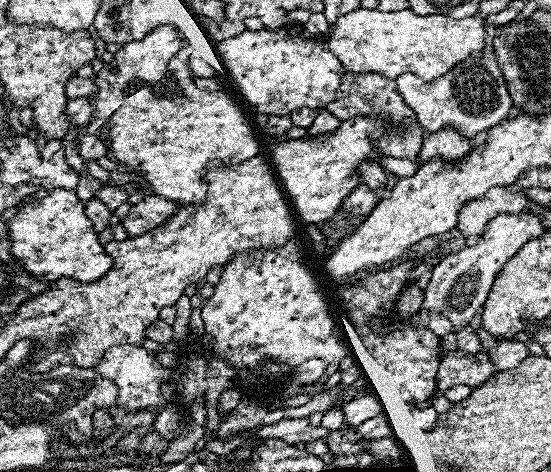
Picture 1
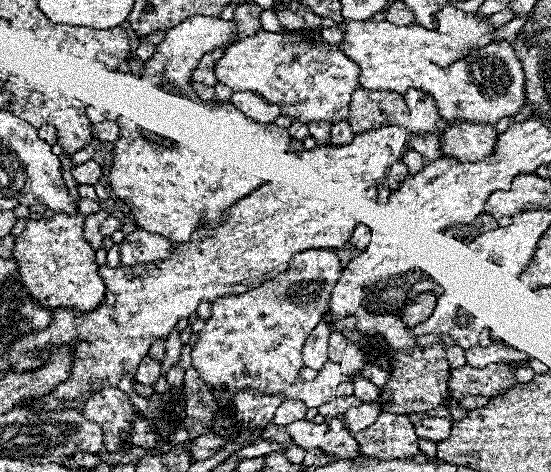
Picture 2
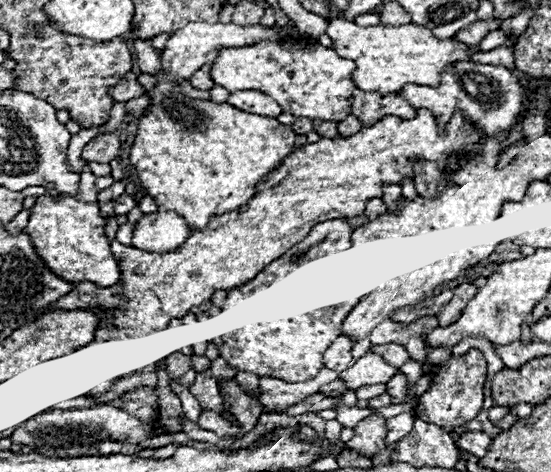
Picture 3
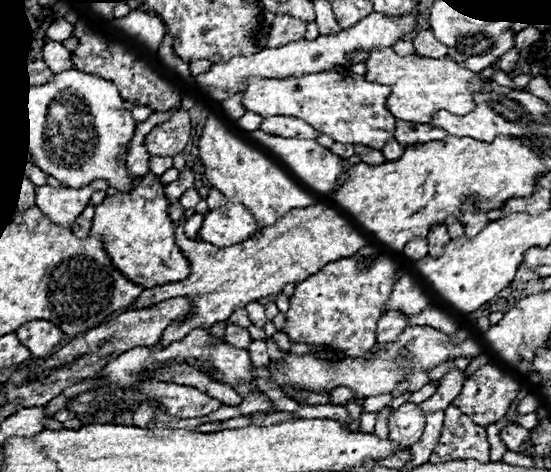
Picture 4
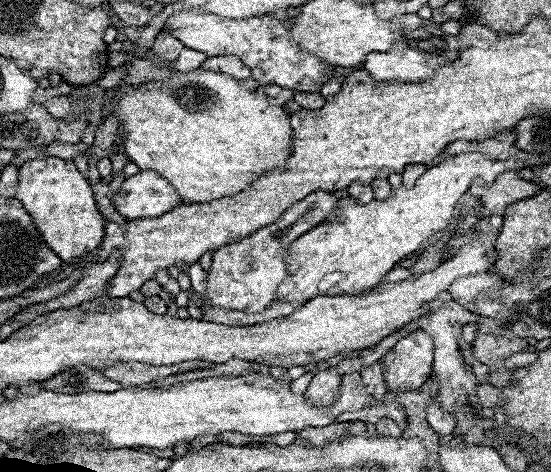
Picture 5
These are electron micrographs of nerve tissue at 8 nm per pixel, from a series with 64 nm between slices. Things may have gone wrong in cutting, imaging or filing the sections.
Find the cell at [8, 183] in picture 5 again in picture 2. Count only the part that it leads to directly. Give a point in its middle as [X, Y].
[4, 249]

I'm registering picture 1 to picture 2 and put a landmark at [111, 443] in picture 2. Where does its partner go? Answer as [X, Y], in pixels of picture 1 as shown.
[131, 397]

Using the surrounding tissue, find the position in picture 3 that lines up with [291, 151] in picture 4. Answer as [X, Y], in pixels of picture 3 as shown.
[252, 123]

